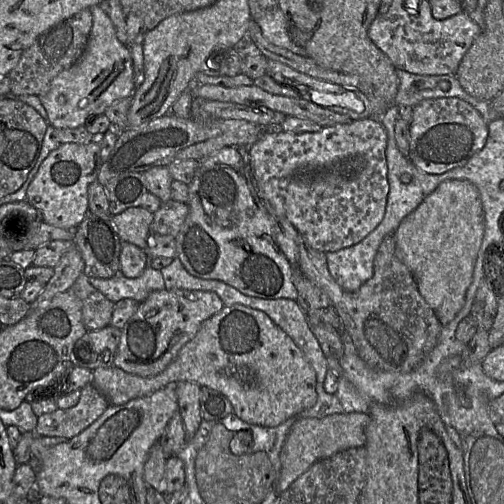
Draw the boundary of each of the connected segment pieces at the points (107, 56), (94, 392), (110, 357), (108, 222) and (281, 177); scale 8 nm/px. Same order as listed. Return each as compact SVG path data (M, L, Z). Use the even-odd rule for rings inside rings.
M94 5L90 9L93 15L93 26L84 52L71 67L54 78L47 93L39 95L47 113L47 122L55 128L85 126L91 118L104 114L106 109L115 102L132 96L136 89L130 47L118 39L111 19L99 5Z
M92 383L80 391L79 402L74 407L58 408L39 416L35 434L39 437L73 438L97 420L110 405Z
M108 325L99 330L88 331L81 339L77 353L77 366L94 370L113 366L120 342L121 329Z
M88 212L76 228L74 244L84 261L83 273L89 278L109 279L120 273L122 241L112 216Z
M377 117L323 127L318 132L289 133L265 129L247 149L255 190L268 213L285 217L310 247L334 252L359 243L384 217L389 182L387 177L387 133Z

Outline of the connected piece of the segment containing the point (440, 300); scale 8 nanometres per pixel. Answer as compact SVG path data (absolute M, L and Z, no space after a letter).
M447 180L407 215L394 233L395 254L410 270L419 293L440 323L448 324L465 302L484 235L484 210L477 187L467 180Z

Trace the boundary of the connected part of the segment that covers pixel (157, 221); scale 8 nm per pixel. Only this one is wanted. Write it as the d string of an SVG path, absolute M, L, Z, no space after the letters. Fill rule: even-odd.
M169 200L153 213L151 232L176 237L189 213L186 203Z

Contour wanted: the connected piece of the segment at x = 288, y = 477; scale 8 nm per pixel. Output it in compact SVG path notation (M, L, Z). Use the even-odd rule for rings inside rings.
M352 412L323 418L304 418L295 422L280 454L281 470L276 483L277 493L284 492L317 461L349 448L365 446L365 429L369 421L369 413Z

